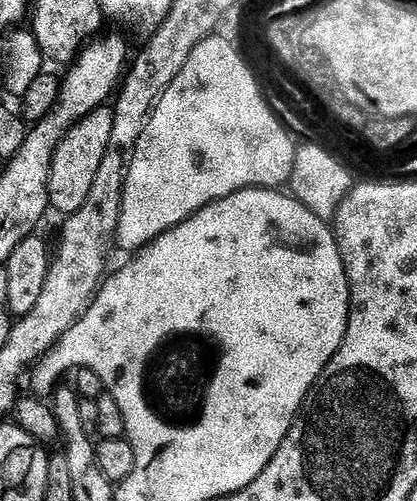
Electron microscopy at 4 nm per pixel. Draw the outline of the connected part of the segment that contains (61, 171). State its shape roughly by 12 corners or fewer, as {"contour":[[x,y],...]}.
{"contour":[[98,107],[60,141],[50,207],[75,215],[89,201],[112,141],[114,113]]}

